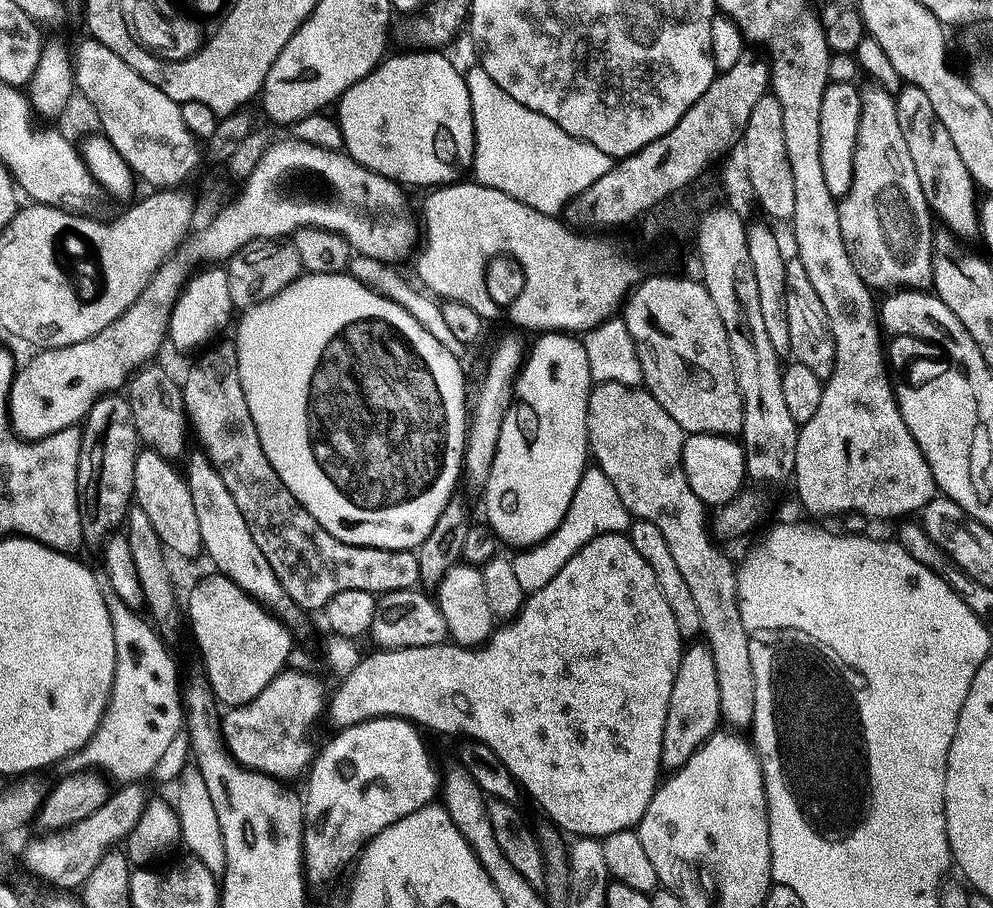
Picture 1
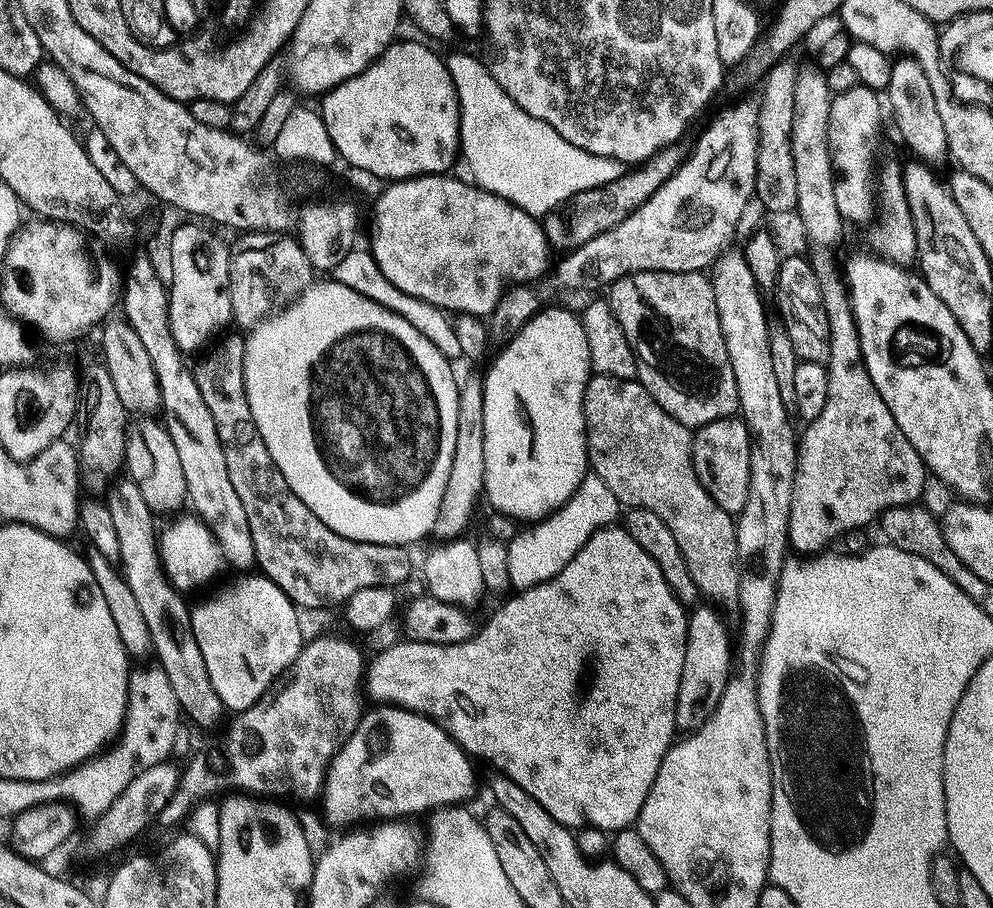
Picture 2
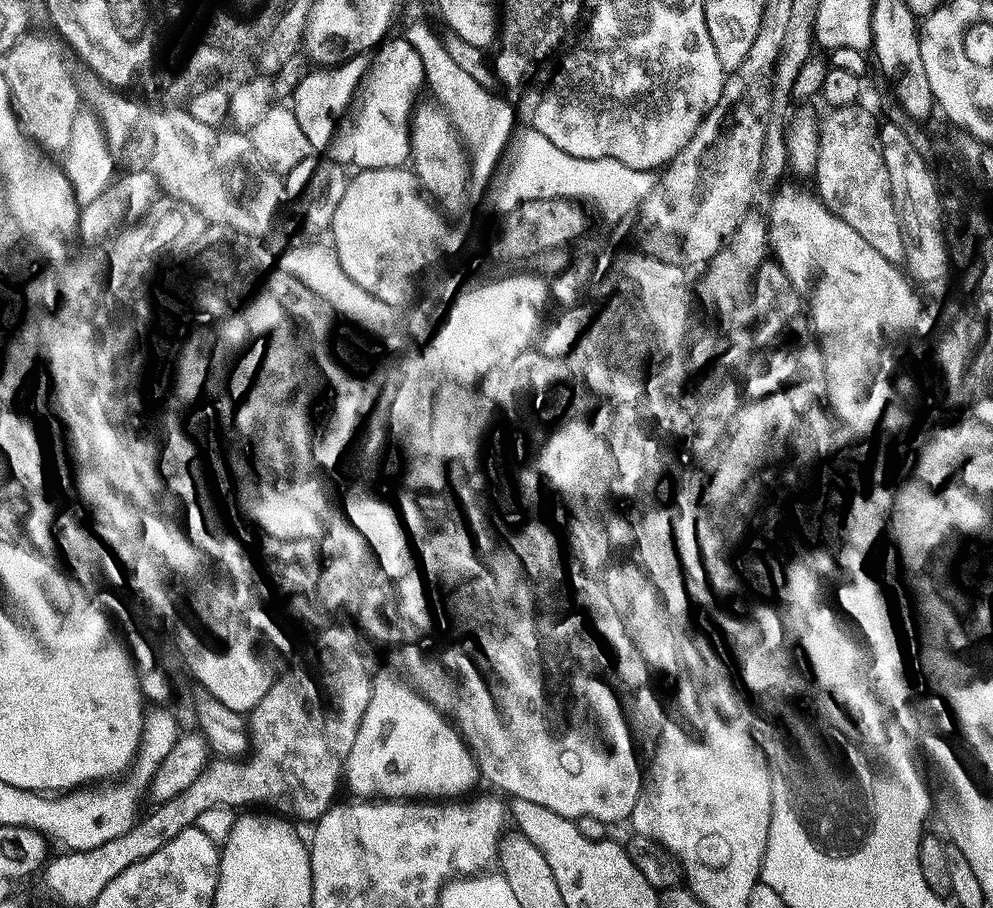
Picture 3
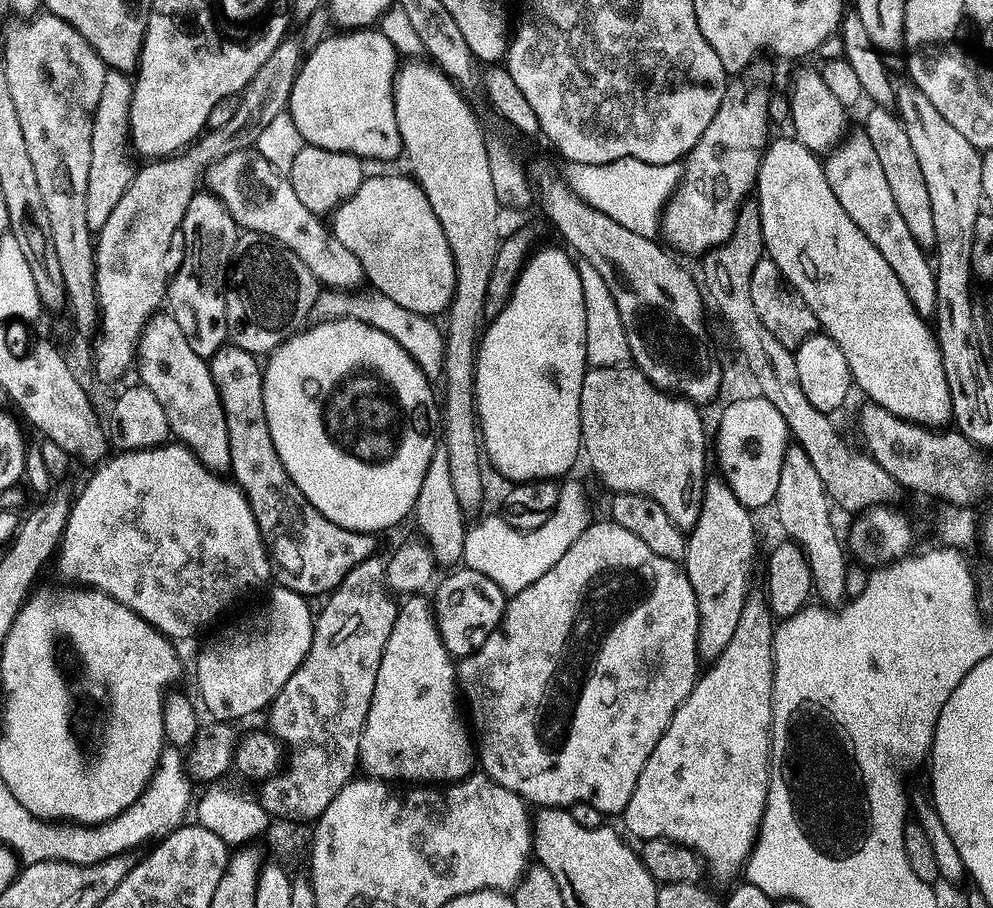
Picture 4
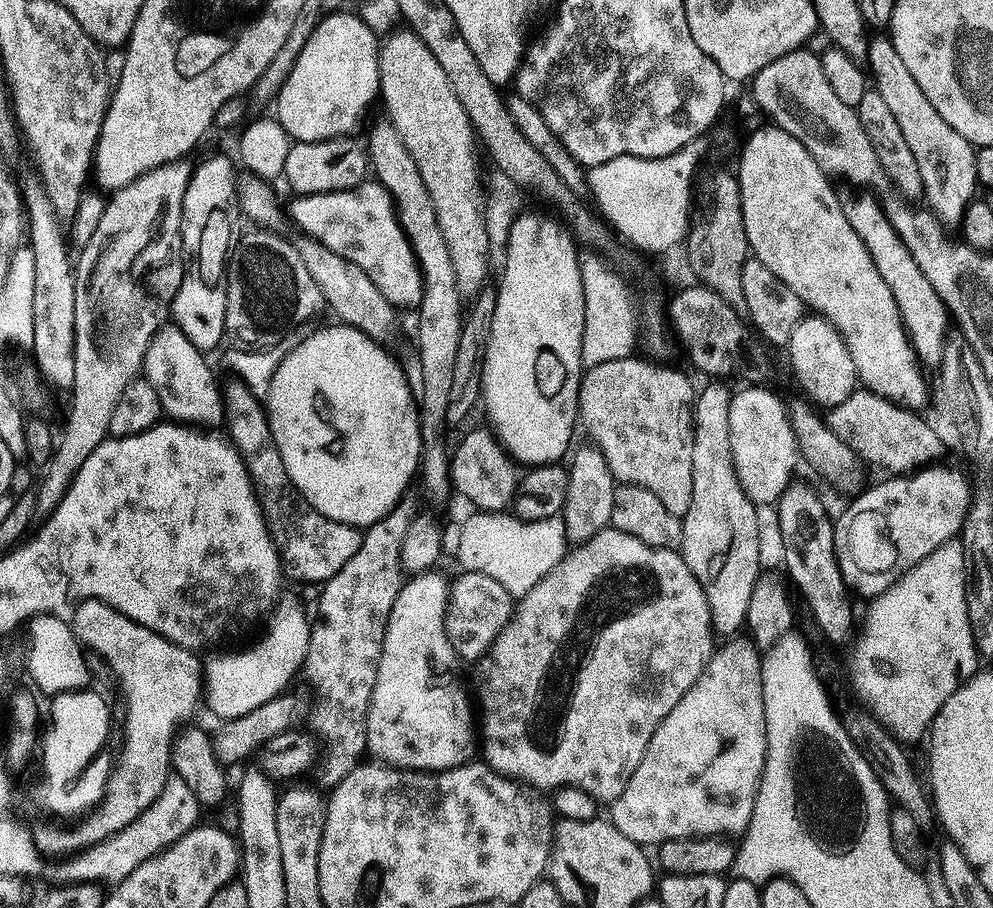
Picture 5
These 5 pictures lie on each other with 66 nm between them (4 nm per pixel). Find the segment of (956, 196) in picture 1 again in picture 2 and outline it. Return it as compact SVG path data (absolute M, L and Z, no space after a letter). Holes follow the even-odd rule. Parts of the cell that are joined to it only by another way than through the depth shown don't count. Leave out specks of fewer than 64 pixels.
M900 58L892 65L890 84L886 91L886 104L892 107L892 116L896 119L896 128L904 139L906 147L910 148L917 161L929 166L937 166L945 159L949 159L948 139L946 138L946 126L942 126L942 114L938 114L938 102L934 102L934 90L930 87L930 80L926 78L926 72L917 60Z

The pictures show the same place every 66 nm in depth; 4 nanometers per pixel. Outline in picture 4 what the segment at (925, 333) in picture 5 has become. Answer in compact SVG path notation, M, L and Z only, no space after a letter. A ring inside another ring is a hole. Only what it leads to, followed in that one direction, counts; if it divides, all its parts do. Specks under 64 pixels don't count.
M875 167L870 168L840 168L831 173L834 198L838 198L838 206L842 206L842 214L851 219L856 229L867 237L876 253L885 265L893 271L900 287L911 298L912 305L918 314L922 326L930 332L939 328L938 286L933 269L924 265L912 236L907 232L906 221L896 209L890 190L884 184L883 177Z

